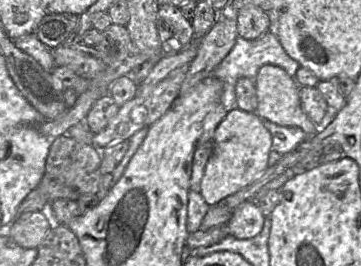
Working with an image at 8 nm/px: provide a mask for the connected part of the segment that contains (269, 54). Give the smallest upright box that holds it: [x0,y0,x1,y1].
[211,31,300,112]

